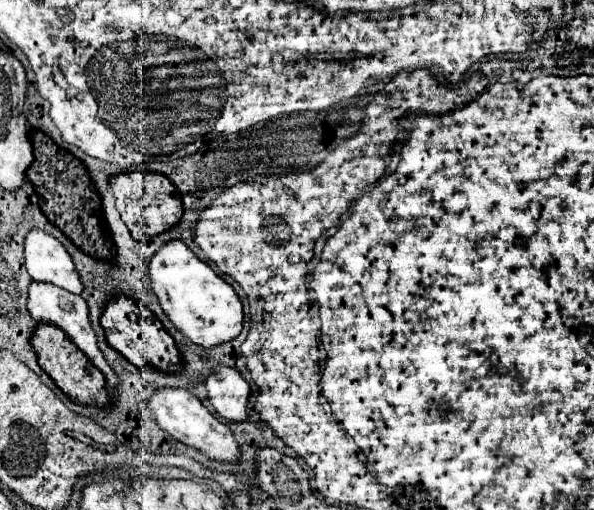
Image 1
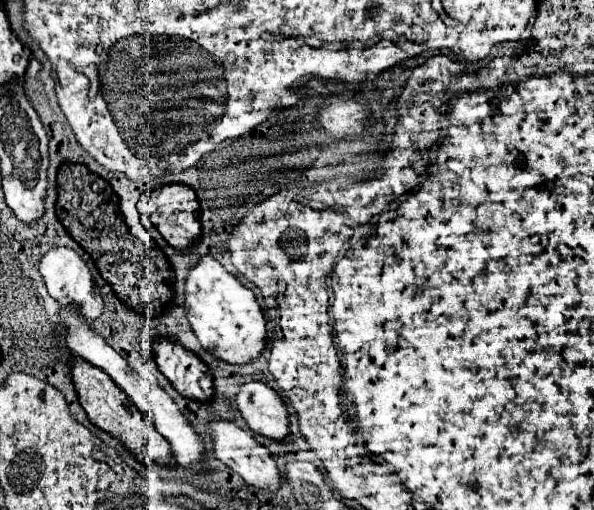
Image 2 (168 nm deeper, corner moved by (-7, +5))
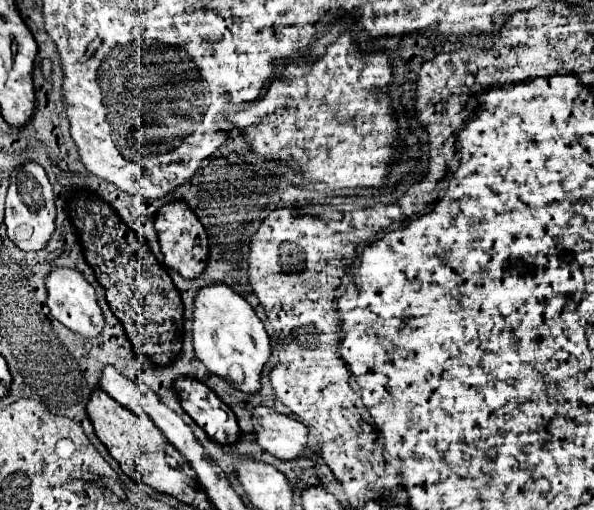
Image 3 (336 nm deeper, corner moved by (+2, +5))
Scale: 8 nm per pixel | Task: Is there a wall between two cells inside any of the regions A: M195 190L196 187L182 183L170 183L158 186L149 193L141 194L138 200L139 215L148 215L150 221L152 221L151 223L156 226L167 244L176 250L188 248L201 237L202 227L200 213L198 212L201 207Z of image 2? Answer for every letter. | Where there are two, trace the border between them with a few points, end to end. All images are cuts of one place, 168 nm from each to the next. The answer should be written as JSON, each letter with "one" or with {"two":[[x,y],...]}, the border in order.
{"A":"one"}

